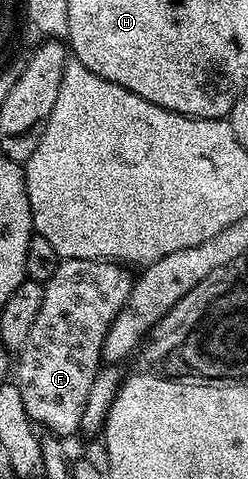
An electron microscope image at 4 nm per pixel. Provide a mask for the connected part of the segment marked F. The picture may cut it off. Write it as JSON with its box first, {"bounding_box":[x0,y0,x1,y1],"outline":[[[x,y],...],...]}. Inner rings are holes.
{"bounding_box":[16,260,135,438],"outline":[[[62,260],[56,274],[46,281],[40,314],[36,314],[36,322],[28,333],[28,342],[24,342],[22,351],[16,356],[16,383],[24,398],[27,414],[35,425],[43,424],[47,433],[67,438],[81,429],[90,383],[98,375],[103,363],[104,338],[116,314],[120,314],[124,302],[128,302],[128,294],[134,285],[135,277],[132,272],[130,276],[130,272],[129,267],[113,260]]]}

